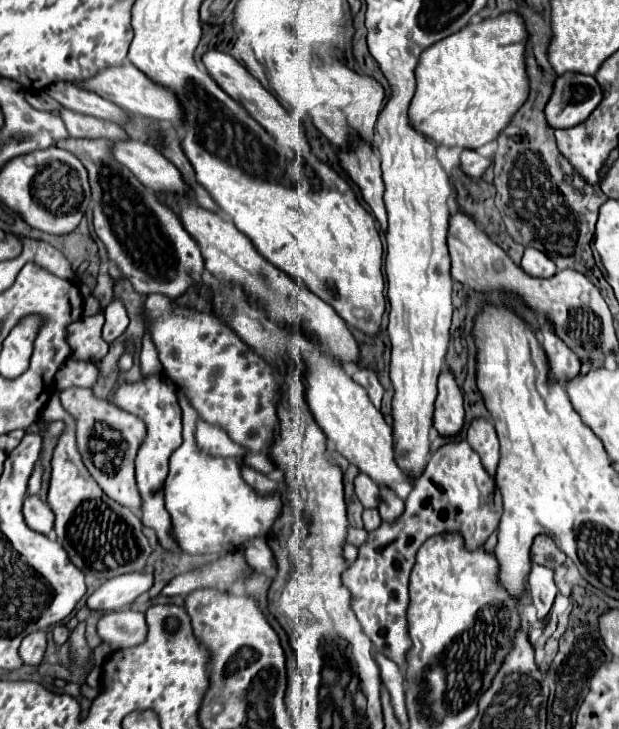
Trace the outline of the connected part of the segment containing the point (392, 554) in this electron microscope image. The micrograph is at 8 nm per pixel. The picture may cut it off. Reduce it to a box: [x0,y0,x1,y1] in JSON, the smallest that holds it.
[344,440,502,670]

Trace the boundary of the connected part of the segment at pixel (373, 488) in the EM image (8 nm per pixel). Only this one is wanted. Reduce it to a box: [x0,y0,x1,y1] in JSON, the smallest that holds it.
[354,474,380,508]

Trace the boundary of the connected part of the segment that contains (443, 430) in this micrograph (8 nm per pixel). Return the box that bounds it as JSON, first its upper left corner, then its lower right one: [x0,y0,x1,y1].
[434,370,464,438]

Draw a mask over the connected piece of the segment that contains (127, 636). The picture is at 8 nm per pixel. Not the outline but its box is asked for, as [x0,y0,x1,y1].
[98,610,146,650]

